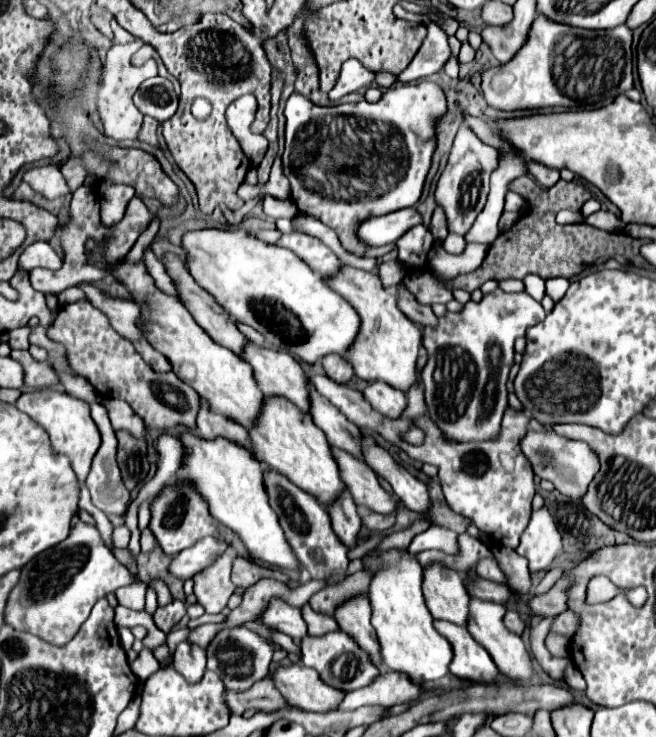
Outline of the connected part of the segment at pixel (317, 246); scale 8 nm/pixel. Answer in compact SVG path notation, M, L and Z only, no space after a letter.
M298 232L284 234L276 244L296 252L324 280L330 280L342 268L342 262L338 260L338 256L322 240L318 240L314 236L298 234Z

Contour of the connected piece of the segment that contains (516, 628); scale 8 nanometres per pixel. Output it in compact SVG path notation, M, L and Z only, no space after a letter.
M508 610L506 612L506 616L504 616L504 622L508 624L508 628L512 630L512 632L524 632L524 628L526 628L526 622L522 620L522 616L520 616L520 612L518 610Z

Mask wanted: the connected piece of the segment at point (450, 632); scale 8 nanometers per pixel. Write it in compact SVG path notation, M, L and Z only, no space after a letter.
M434 622L436 630L448 638L454 650L454 660L450 664L450 672L458 678L474 678L478 682L490 684L498 676L498 668L490 654L472 638L472 634L466 628L460 628L456 624L448 622Z

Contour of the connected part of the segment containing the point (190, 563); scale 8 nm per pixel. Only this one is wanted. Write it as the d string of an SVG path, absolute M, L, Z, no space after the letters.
M210 536L206 540L198 540L192 548L186 548L172 558L168 572L180 580L194 578L194 574L202 572L204 568L208 568L208 564L212 564L212 560L216 560L220 548L224 548L224 544L212 540Z

